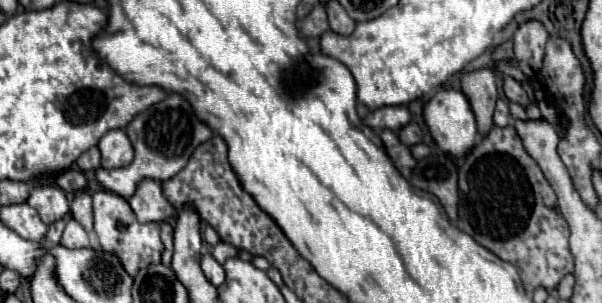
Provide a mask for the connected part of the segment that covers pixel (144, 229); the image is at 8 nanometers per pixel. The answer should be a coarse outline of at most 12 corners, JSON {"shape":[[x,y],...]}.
{"shape":[[96,191],[94,231],[132,277],[160,263],[158,223],[128,201]]}

